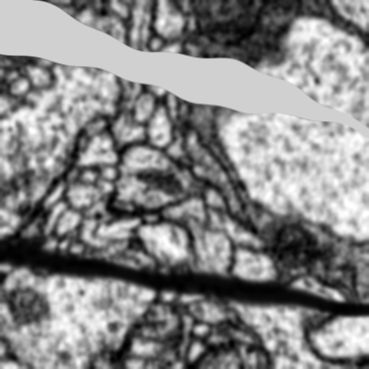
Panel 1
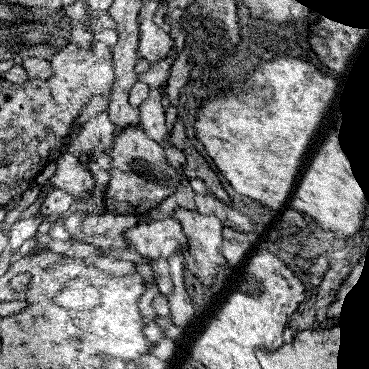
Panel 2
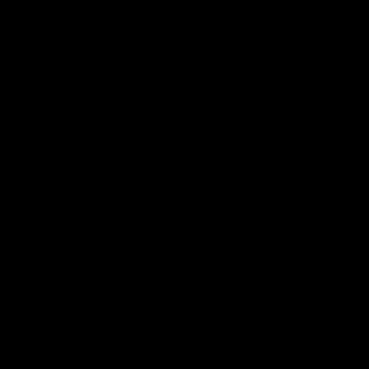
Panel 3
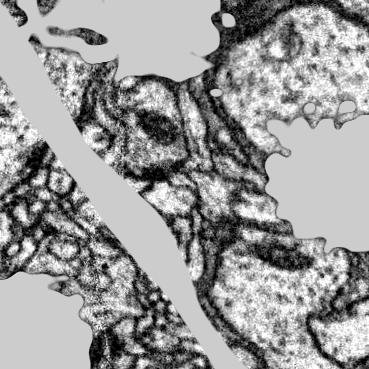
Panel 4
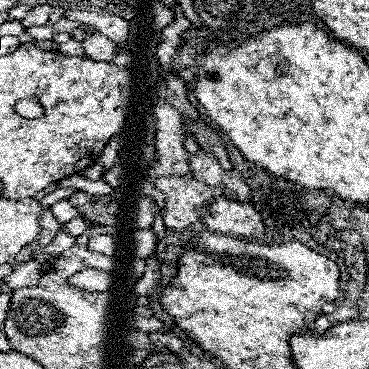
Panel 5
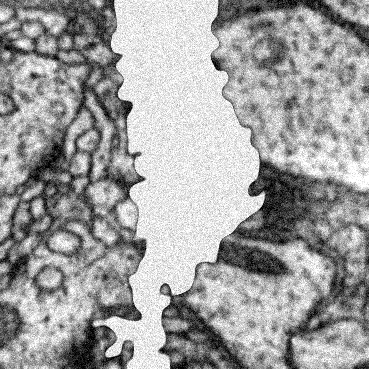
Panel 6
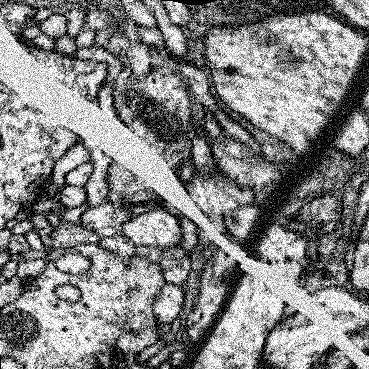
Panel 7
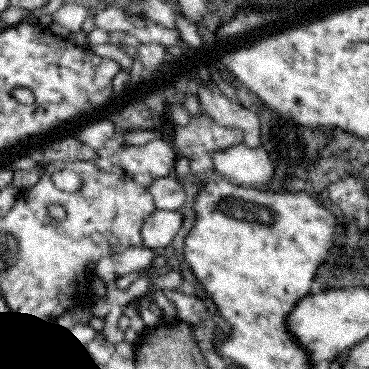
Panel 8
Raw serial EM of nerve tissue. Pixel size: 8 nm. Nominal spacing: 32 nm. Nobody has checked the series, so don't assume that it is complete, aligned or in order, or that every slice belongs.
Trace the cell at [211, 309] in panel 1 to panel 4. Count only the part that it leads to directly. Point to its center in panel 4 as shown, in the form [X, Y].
[183, 332]

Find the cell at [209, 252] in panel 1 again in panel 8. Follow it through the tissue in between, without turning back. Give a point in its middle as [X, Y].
[204, 137]

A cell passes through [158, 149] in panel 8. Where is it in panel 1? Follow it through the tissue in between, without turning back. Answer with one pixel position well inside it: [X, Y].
[171, 240]

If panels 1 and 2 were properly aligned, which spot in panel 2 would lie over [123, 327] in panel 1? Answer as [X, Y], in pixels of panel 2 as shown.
[101, 364]

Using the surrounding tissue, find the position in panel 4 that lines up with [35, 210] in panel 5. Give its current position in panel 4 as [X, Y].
[0, 219]

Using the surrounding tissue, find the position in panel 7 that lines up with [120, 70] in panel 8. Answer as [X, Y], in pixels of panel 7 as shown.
[105, 76]

